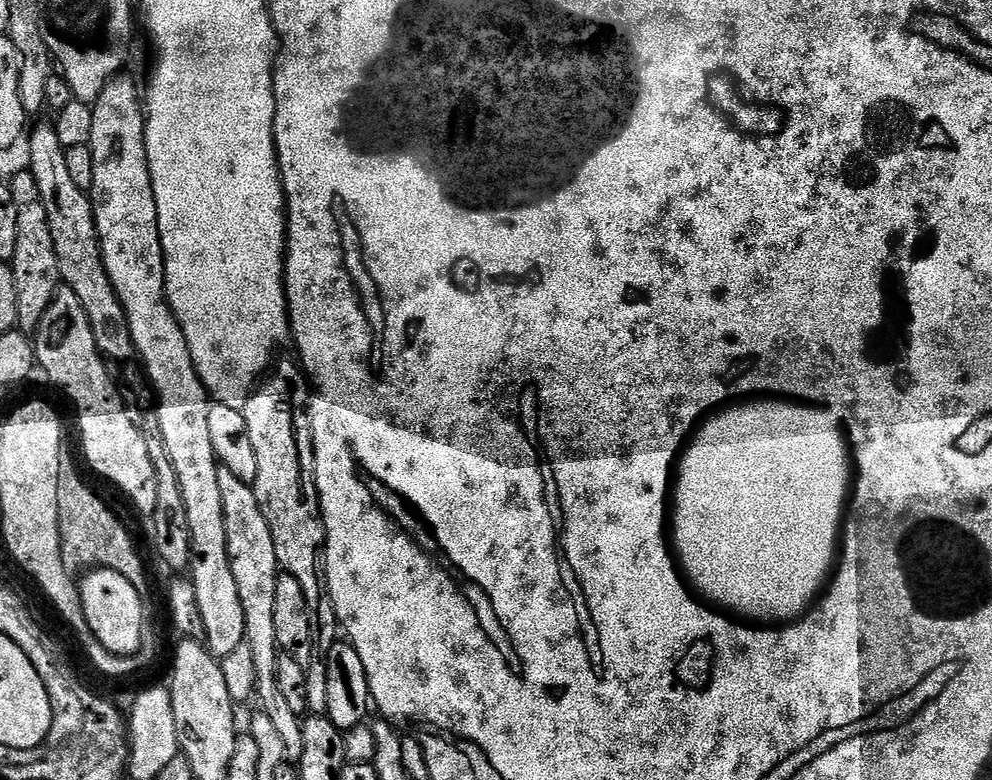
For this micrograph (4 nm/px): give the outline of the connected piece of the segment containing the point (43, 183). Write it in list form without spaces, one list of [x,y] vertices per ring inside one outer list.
[[[48,123],[34,128],[26,140],[27,167],[34,174],[34,182],[38,182],[42,203],[46,205],[46,218],[50,218],[50,238],[54,238],[54,254],[58,254],[63,287],[71,290],[78,302],[82,302],[82,310],[86,310],[86,318],[90,318],[90,330],[100,355],[113,365],[124,364],[131,356],[137,355],[137,350],[130,334],[126,310],[106,274],[89,193],[78,190],[78,185],[70,179],[65,149],[62,142],[58,142],[55,127]]]

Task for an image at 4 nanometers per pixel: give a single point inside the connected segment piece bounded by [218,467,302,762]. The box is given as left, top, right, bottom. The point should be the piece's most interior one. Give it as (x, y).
(251, 558)

